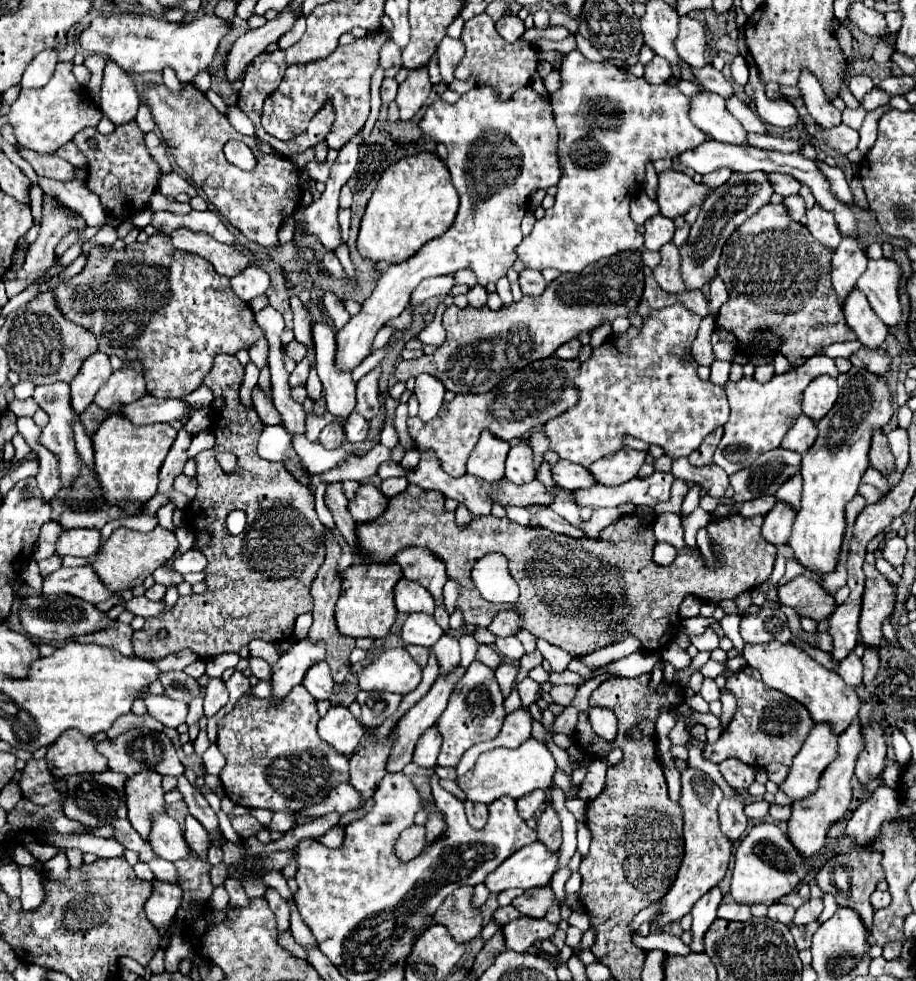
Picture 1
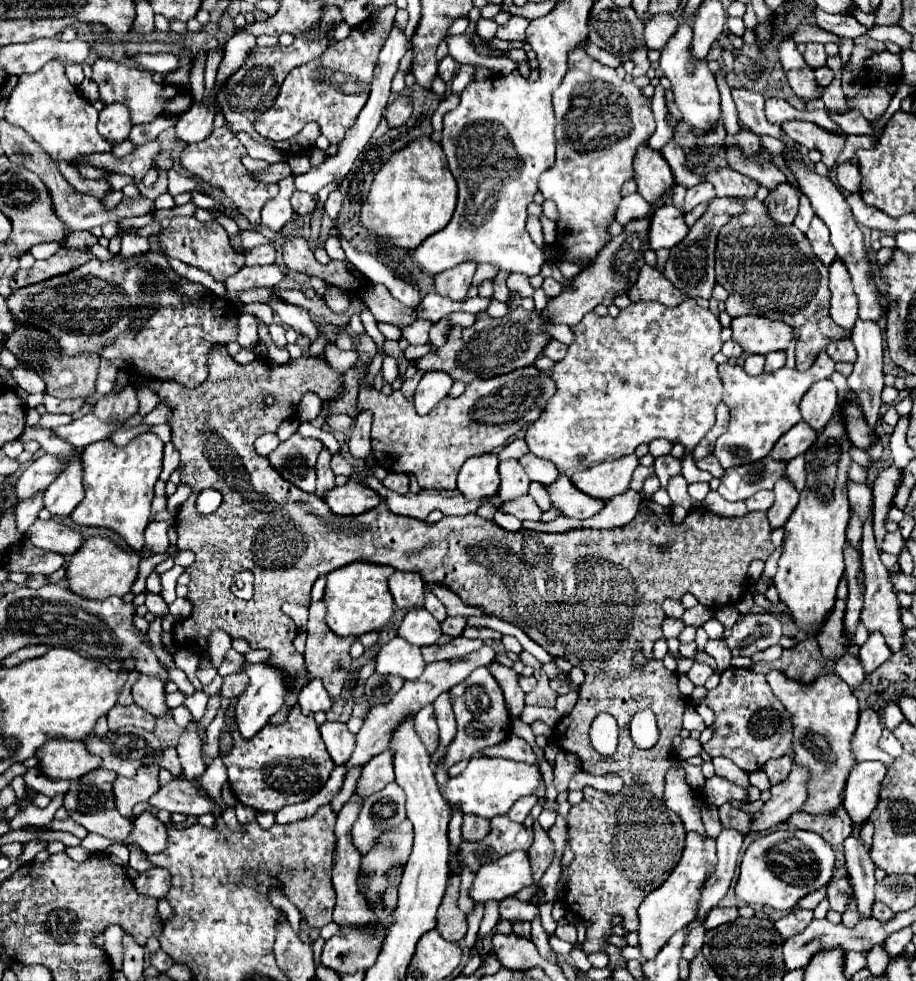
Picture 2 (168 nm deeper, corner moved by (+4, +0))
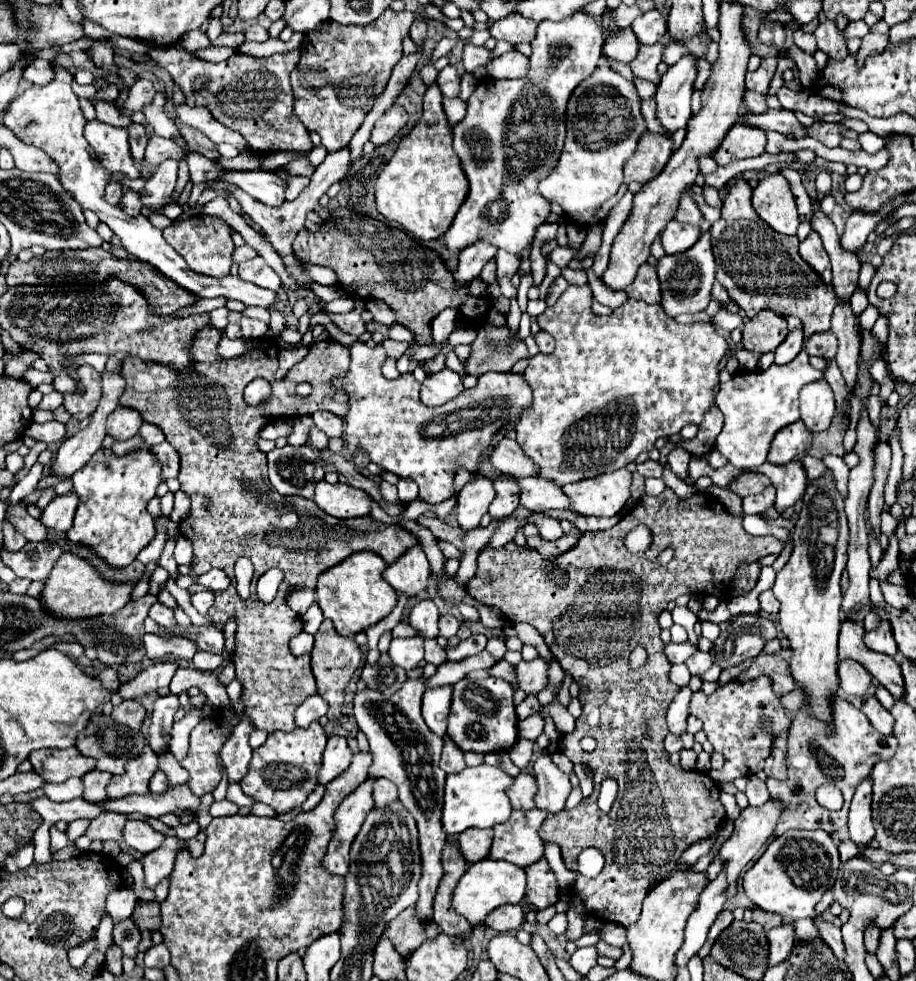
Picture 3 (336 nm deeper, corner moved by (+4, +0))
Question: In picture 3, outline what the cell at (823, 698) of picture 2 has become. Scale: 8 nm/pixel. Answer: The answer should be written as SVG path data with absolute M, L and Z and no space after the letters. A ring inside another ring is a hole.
M835 695L831 701L829 723L813 717L809 713L809 707L801 707L795 713L793 723L789 727L789 751L787 751L789 777L787 781L767 779L767 789L771 793L771 799L787 805L775 827L775 835L783 835L789 829L823 829L835 835L839 829L847 825L847 811L857 781L861 781L861 777L867 777L877 761L891 759L895 751L897 751L897 737L879 735L875 729L871 729L867 717L839 695ZM825 783L831 783L837 789L841 789L845 797L841 811L829 811L815 801L817 787Z

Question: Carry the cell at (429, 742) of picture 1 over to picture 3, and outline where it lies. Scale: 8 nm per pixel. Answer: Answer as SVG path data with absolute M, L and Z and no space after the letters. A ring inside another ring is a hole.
M451 687L443 689L431 689L423 693L423 719L427 727L443 737L447 733L447 715L449 715L449 705L451 705Z

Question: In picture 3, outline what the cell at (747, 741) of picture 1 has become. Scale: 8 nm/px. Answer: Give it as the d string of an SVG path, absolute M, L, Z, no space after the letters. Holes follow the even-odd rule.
M757 677L753 681L747 681L747 683L739 683L739 681L729 681L725 685L721 685L715 693L711 695L705 695L703 691L697 691L693 693L691 697L691 715L699 717L703 721L703 731L709 739L709 743L713 745L715 751L723 753L725 757L725 765L723 769L719 771L709 771L709 777L717 783L717 785L725 785L737 777L749 777L749 775L757 775L763 771L763 761L771 755L771 749L773 749L773 741L775 741L775 735L783 733L789 729L791 721L787 717L787 711L783 709L781 705L781 695L777 695L773 691L773 685L771 685L771 679L769 677Z

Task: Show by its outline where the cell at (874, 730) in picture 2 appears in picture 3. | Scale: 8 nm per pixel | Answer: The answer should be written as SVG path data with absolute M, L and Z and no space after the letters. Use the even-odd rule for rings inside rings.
M869 697L863 703L861 711L867 715L867 719L869 719L869 723L873 725L875 731L879 731L883 735L891 733L891 729L893 729L893 715L875 697Z

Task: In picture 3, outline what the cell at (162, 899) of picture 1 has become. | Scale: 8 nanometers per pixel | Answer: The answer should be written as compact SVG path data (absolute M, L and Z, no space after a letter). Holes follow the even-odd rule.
M167 837L161 849L145 855L145 859L141 861L145 869L145 887L155 889L155 885L159 885L163 879L169 877L169 873L173 871L175 853L177 849L183 849L183 847L185 847L185 841Z

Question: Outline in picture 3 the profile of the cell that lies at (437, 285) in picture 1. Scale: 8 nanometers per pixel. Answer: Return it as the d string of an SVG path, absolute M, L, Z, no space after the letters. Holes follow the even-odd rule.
M477 241L477 243L465 247L459 253L459 263L453 273L457 285L465 285L473 277L479 277L481 269L485 267L487 261L491 261L495 257L495 253L497 253L497 249L493 249L493 245L489 245L487 241Z

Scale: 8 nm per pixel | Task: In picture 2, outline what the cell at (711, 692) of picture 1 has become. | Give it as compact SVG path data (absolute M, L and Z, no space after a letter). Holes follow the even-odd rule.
M693 663L693 667L687 673L693 685L705 685L709 675L713 675L713 667L709 667L707 663Z

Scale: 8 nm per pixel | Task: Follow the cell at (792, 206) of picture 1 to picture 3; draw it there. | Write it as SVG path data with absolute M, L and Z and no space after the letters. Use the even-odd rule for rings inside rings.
M775 173L765 177L755 189L753 189L753 209L757 215L771 225L777 233L795 235L799 225L799 213L797 203L791 193L789 181Z

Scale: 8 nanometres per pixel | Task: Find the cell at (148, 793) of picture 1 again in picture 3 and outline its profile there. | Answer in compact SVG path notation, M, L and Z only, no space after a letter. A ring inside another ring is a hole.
M145 747L141 757L133 759L133 761L129 761L129 765L125 765L123 775L111 777L111 781L107 785L109 799L121 799L127 795L147 795L149 779L153 777L153 773L159 767L157 763L159 763L157 753L153 753L151 747Z

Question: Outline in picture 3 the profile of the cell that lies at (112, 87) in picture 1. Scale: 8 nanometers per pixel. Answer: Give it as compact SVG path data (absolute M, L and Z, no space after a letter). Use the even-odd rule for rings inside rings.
M97 119L85 125L85 139L97 153L97 159L111 173L121 171L131 179L137 179L137 169L127 143L127 127L113 127Z

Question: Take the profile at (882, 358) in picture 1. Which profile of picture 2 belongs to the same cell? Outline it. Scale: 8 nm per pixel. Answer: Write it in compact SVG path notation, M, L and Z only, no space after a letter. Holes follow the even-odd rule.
M841 339L841 341L833 341L829 343L829 349L827 349L829 357L833 361L847 361L847 363L853 363L857 359L857 353L853 349L853 341L851 339Z

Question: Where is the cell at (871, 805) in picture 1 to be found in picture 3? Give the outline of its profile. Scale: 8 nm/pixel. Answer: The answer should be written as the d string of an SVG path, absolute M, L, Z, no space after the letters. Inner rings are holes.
M869 925L867 929L865 929L865 947L871 951L871 953L875 953L875 949L877 949L877 935L879 935L879 929L877 929L877 925Z

